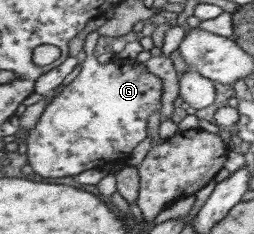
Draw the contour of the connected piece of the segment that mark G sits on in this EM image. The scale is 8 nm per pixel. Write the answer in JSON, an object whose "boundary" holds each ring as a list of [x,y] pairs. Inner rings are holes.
{"boundary":[[[97,30],[85,37],[82,50],[85,58],[80,64],[80,71],[74,79],[63,87],[44,107],[36,124],[28,133],[26,144],[26,163],[33,172],[42,178],[62,178],[76,175],[89,168],[107,167],[118,164],[127,158],[130,151],[147,135],[147,118],[159,112],[162,98],[162,83],[142,62],[128,61],[113,57],[108,63],[98,63],[92,52],[98,39]]]}

